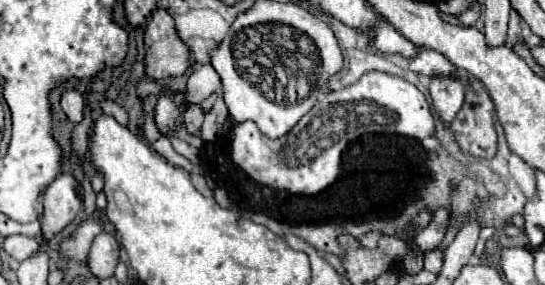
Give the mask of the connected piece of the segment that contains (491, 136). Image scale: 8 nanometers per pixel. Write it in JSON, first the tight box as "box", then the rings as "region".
{"box":[452,77,498,159],"region":[[[470,77],[466,85],[466,99],[456,119],[452,121],[452,131],[462,153],[474,155],[478,159],[492,159],[498,145],[492,99],[484,83],[478,79]]]}

